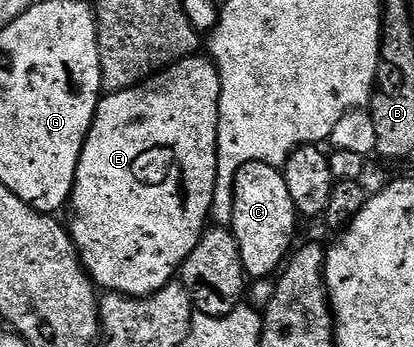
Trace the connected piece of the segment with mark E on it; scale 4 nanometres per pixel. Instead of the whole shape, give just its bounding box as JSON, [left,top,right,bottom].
[69,53,221,299]

